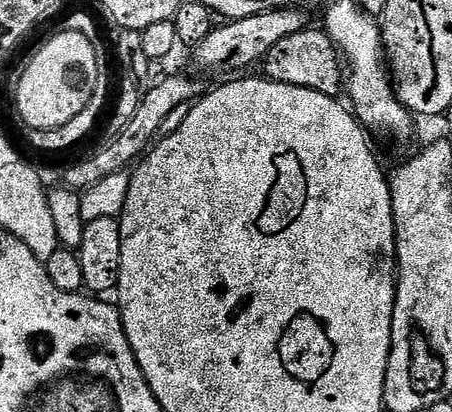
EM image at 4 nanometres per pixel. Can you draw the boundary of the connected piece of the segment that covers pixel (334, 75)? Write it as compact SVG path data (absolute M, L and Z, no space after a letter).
M309 27L298 31L298 35L286 35L286 39L270 47L264 56L262 68L263 76L269 81L286 83L290 87L306 87L327 97L339 98L346 89L346 69L342 64L342 54L323 28Z

